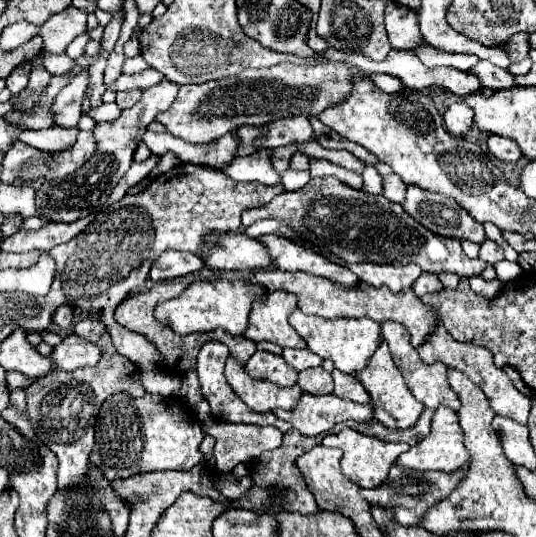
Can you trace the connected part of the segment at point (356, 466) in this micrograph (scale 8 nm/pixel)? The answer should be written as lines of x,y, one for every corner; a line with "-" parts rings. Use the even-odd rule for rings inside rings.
342,429
338,435
326,435
322,439
322,445
324,447
338,447
342,449
342,459
340,459
340,465
342,465
342,471
344,475
354,481
356,485
360,487
366,487
366,489
372,489
372,487
378,487
386,475
388,475
388,469
392,467
392,463
398,459
398,455
402,451
408,451
410,445
408,443
388,443
388,441
380,441
376,437
368,437
368,435
362,435
354,429

